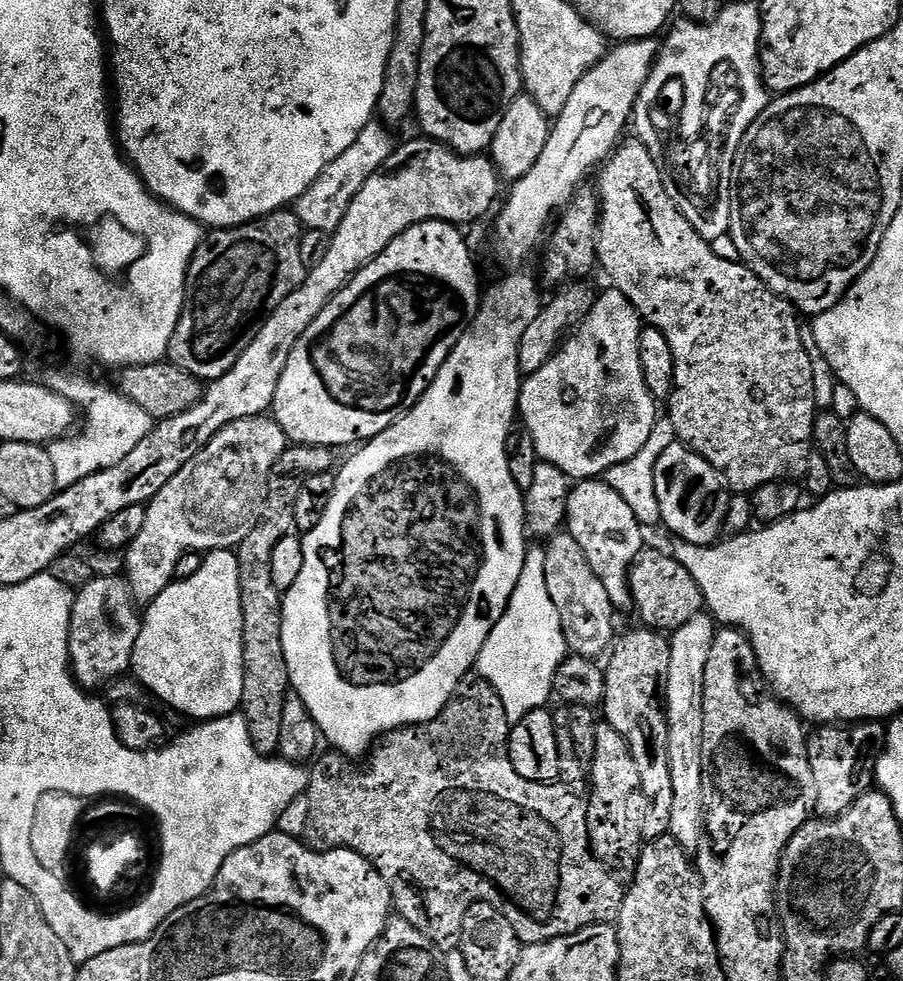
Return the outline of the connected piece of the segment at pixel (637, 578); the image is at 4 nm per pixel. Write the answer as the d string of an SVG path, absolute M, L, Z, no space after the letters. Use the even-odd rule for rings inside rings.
M645 551L632 565L628 585L632 591L634 610L640 614L639 623L661 633L671 634L705 611L704 595L698 582L694 582L686 566L676 561L675 555Z

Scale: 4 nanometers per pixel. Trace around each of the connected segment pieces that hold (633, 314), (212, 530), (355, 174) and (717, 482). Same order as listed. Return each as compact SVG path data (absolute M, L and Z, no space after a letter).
M609 287L608 292L604 292L595 297L592 301L592 308L588 315L580 321L578 327L567 337L566 343L557 351L555 356L542 366L534 375L527 377L520 386L520 403L518 405L518 416L526 427L527 435L534 438L537 457L545 464L558 466L573 481L591 480L603 477L604 473L609 472L614 466L618 466L627 460L635 461L640 452L646 446L646 438L650 438L652 429L657 427L658 412L657 405L654 403L648 389L644 387L644 375L640 365L640 333L642 331L642 321L635 306L626 298L626 294L619 292L617 288Z
M271 415L242 418L225 426L203 450L194 454L190 462L186 462L186 466L182 466L182 470L178 470L178 474L174 474L174 478L170 478L170 482L166 482L166 486L162 486L159 494L148 501L146 522L123 557L123 571L137 605L152 604L154 598L158 598L158 594L168 588L176 575L178 562L186 552L207 554L217 548L232 550L247 538L250 530L254 530L254 526L258 526L258 522L264 517L264 499L268 497L268 479L272 467L278 462L278 458L282 458L284 449L289 444L287 434Z
M383 123L367 124L362 134L358 134L354 146L350 146L350 150L346 150L338 158L334 158L334 162L325 166L324 172L318 174L314 183L296 200L296 217L307 231L329 234L336 231L358 190L362 190L362 186L366 186L370 177L383 168L384 163L392 156L394 143L392 144L392 136L387 131L391 132Z
M675 442L662 454L654 470L654 490L658 494L660 519L663 527L668 527L685 544L708 546L717 543L724 532L727 518L730 489L724 477L706 458Z

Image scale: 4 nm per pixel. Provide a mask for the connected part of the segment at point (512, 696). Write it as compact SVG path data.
M525 562L522 566L522 574L518 578L518 586L510 598L508 608L494 626L494 630L490 630L490 638L486 638L480 656L476 659L478 674L486 682L490 682L490 686L494 686L498 698L502 698L502 706L509 721L512 722L526 718L526 714L536 708L545 707L549 703L547 700L553 699L552 683L560 670L560 664L570 652L562 622L558 618L558 610L550 598L550 590L546 590L546 566L542 562L532 563Z

